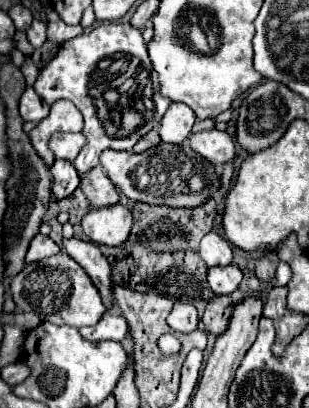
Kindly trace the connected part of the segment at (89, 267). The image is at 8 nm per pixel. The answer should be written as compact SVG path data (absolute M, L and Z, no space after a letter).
M77 238L63 240L63 250L89 274L91 282L99 290L103 304L107 310L113 308L113 280L111 280L111 264L101 254L101 250L93 242L83 242Z

